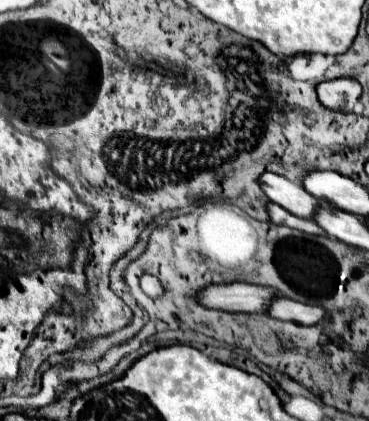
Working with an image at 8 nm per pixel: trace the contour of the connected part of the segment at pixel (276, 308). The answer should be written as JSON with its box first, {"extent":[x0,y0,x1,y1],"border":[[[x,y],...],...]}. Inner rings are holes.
{"extent":[268,297,324,325],"border":[[[280,297],[280,301],[272,305],[272,313],[268,315],[280,321],[294,321],[294,323],[304,325],[304,323],[318,323],[324,313],[320,307],[312,307],[312,305],[304,305],[304,303],[296,303],[292,299]]]}

